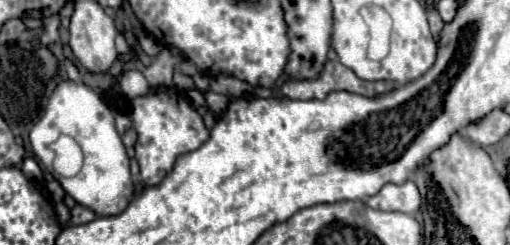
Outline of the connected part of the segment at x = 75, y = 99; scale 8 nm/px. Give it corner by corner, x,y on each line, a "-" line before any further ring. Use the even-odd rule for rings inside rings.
72,81
60,83
50,95
46,113
30,131
30,143
32,143
34,155
46,169
52,169
52,149
48,145
54,143
60,135
74,137
84,153
82,171
76,177
70,177
68,183
60,183
62,189
76,203
92,209
98,217
122,213
128,207
134,193
126,147
114,127
112,111
88,85
78,85

